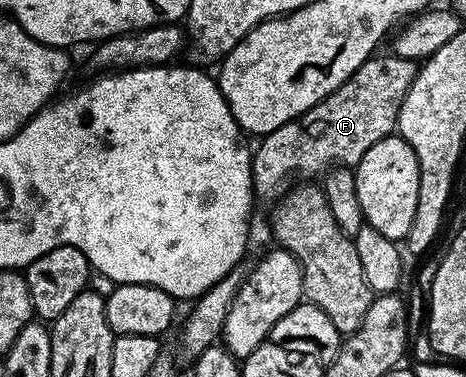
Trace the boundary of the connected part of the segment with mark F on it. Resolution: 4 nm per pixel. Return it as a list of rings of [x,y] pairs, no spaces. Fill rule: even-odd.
[[[382,55],[371,56],[348,82],[312,106],[312,110],[261,137],[259,144],[262,145],[252,152],[255,201],[273,205],[290,191],[291,182],[317,177],[331,165],[357,166],[376,142],[397,129],[400,106],[416,78],[419,65],[408,58]]]

